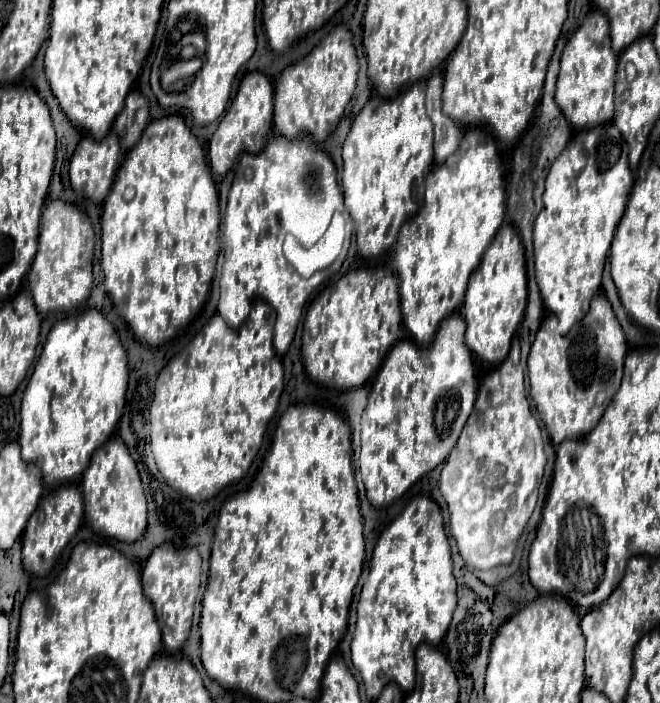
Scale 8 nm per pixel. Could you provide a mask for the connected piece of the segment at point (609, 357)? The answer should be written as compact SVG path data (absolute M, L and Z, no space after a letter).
M603 294L593 298L589 314L571 330L571 334L561 336L557 332L555 316L543 320L527 360L529 394L555 446L563 440L585 438L597 426L611 398L619 390L625 354L625 334Z

